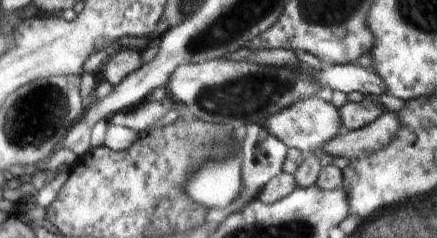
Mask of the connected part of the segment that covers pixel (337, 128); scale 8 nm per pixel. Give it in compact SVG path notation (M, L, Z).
M317 95L305 96L293 104L289 104L287 108L271 114L265 120L265 128L275 138L279 138L287 148L298 148L304 156L308 153L317 154L323 148L323 144L343 131L341 116L337 110L338 108L335 108L333 104Z

